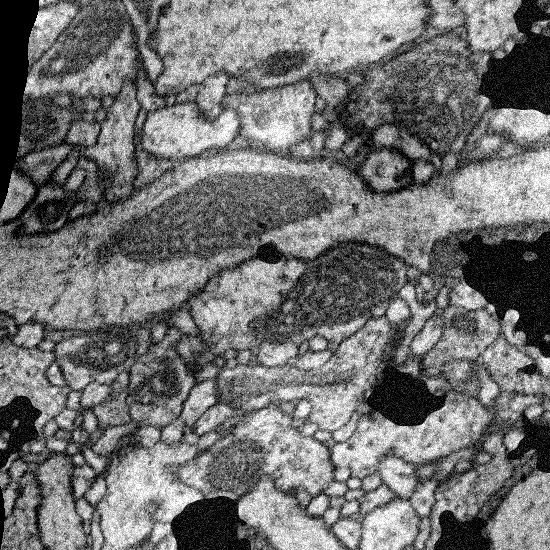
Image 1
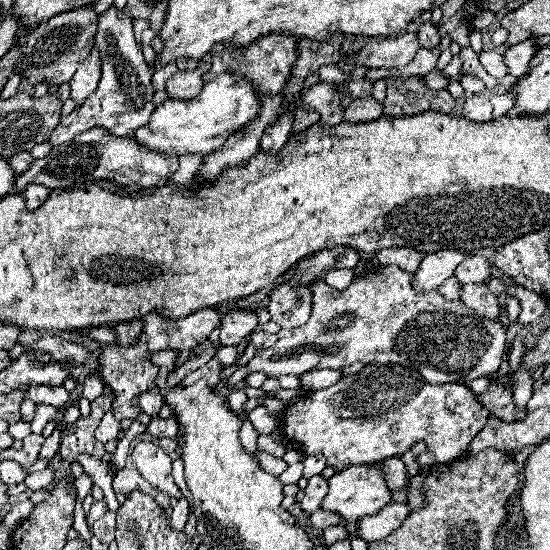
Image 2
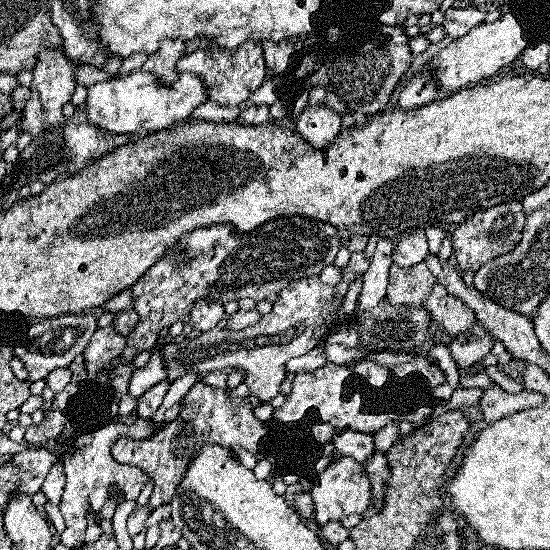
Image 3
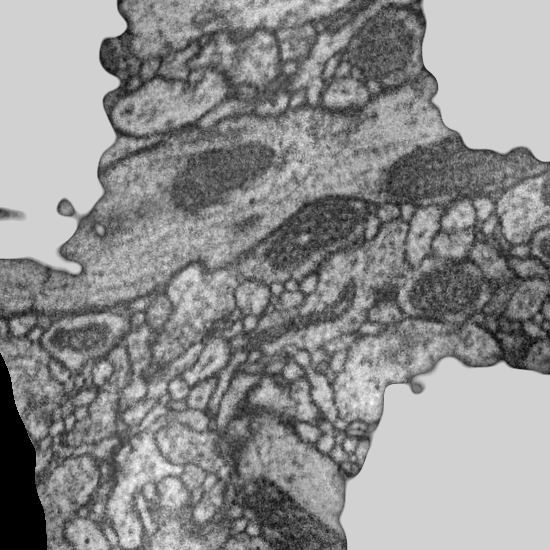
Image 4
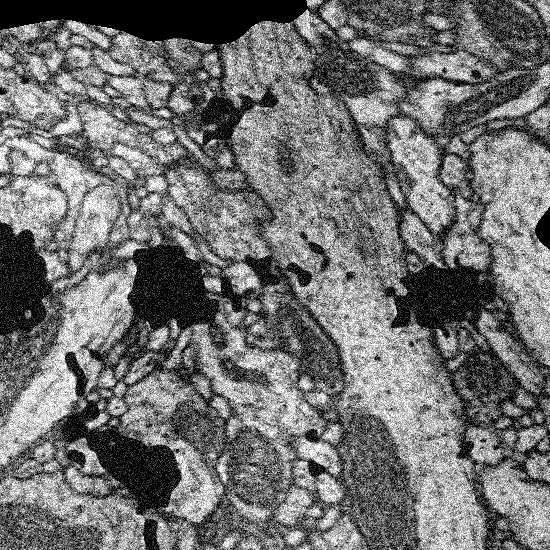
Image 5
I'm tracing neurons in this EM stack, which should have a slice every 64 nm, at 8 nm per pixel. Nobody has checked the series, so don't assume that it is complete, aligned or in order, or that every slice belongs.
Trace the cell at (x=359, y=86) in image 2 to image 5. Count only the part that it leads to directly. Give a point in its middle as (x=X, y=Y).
(x=467, y=345)

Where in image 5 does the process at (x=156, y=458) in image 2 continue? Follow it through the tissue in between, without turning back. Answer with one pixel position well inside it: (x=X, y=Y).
(x=98, y=212)

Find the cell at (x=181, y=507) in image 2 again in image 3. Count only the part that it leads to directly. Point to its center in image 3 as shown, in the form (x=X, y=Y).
(x=137, y=521)

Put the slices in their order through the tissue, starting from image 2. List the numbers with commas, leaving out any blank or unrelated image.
2, 5, 4, 3, 1

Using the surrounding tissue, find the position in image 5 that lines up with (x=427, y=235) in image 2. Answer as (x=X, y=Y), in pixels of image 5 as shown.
(x=356, y=452)

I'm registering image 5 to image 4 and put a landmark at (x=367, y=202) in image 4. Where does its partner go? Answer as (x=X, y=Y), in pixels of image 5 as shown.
(x=343, y=397)

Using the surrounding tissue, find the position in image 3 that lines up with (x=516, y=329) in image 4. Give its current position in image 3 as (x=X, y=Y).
(x=469, y=369)

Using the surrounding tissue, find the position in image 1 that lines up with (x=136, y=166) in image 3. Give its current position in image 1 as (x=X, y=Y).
(x=180, y=189)

